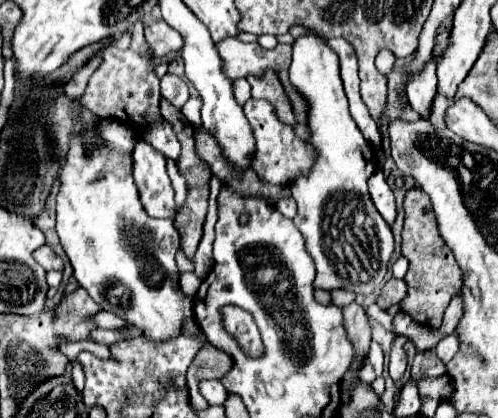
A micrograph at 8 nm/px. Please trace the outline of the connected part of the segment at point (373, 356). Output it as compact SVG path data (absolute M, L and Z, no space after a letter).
M373 340L371 342L371 348L369 348L369 354L367 354L367 360L373 364L375 368L375 374L379 376L383 372L383 352L381 352L381 346Z

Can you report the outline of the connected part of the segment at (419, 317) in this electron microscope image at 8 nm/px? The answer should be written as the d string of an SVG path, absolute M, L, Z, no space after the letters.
M413 188L407 192L403 206L405 206L405 226L403 226L403 250L401 252L409 260L409 270L405 274L409 292L399 306L415 322L429 324L431 328L439 328L447 304L451 302L453 296L457 296L463 284L461 268L455 262L451 248L441 240L437 232L437 222L433 216L429 196L425 196L421 188Z

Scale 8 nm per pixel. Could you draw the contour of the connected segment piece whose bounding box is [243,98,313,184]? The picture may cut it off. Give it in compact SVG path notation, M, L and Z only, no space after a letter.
M250 98L243 106L243 112L253 128L253 136L257 140L257 152L255 152L255 164L253 170L257 176L269 184L289 184L299 176L301 172L307 172L313 164L313 148L299 140L293 134L293 128L289 124L283 124L277 120L273 106L267 100Z

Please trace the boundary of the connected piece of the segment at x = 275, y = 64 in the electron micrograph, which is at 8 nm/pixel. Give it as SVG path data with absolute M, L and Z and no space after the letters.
M225 38L215 44L223 74L229 78L245 78L247 74L261 76L267 68L287 70L291 60L291 46L277 44L275 50L265 50L259 44L243 44L237 38Z

